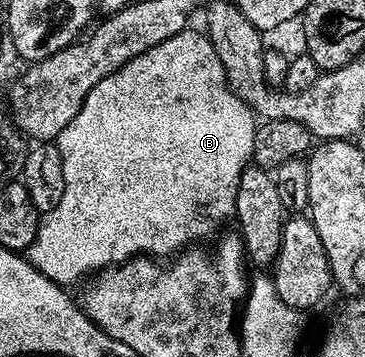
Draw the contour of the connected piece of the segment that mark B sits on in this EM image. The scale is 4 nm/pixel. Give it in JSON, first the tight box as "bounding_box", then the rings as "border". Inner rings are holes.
{"bounding_box":[25,27,257,287],"border":[[[188,27],[182,33],[165,39],[165,43],[153,47],[147,53],[137,55],[137,59],[125,63],[125,67],[121,67],[113,75],[101,79],[101,83],[97,83],[97,87],[89,91],[81,111],[77,111],[77,115],[73,115],[71,122],[59,132],[57,144],[63,168],[61,199],[57,207],[40,216],[36,238],[25,250],[28,263],[37,267],[41,275],[53,279],[58,285],[71,287],[74,281],[82,282],[101,269],[109,269],[112,265],[120,265],[123,261],[130,261],[131,258],[140,255],[156,259],[170,258],[192,243],[202,242],[199,241],[202,237],[214,238],[220,232],[218,229],[227,220],[230,222],[234,218],[237,183],[241,183],[241,175],[252,160],[257,118],[251,112],[251,108],[228,87],[225,67],[221,67],[221,59],[217,59],[217,51],[213,51],[213,43],[206,32],[194,33],[193,29]]]}

